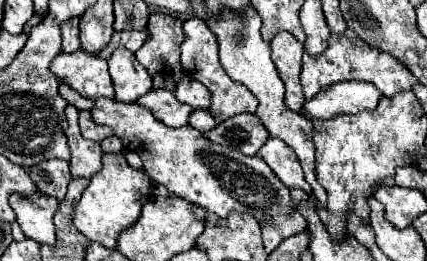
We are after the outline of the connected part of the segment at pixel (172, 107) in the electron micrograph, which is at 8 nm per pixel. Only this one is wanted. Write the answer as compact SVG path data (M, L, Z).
M151 89L135 103L147 107L159 121L163 121L169 127L185 125L189 115L193 113L193 107L177 101L177 97L167 89Z

